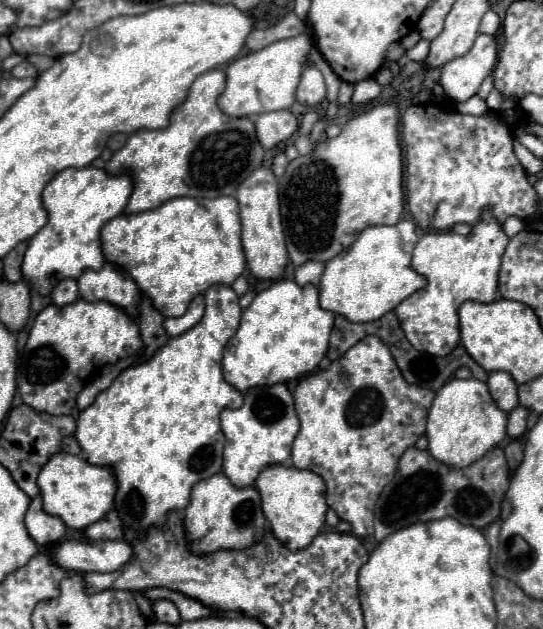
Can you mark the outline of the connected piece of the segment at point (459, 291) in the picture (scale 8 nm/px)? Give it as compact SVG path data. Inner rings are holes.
M483 215L469 235L453 231L425 233L417 241L411 267L427 279L427 285L395 309L405 337L417 351L443 357L459 345L457 309L465 301L493 303L497 299L497 271L507 243L509 239L503 233L503 227L491 215Z

